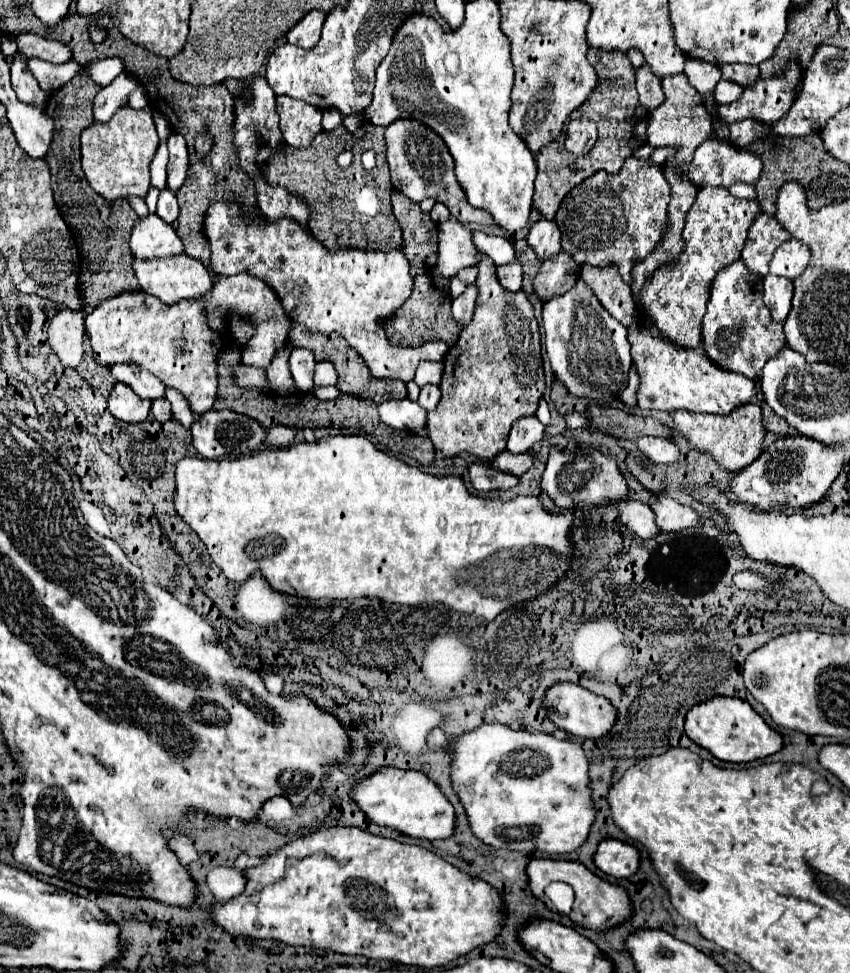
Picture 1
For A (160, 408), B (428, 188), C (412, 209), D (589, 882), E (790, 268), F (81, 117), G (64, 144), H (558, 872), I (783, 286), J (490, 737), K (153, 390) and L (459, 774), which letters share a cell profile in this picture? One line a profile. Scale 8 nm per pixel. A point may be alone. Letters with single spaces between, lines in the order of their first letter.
A
B
C
D H
E
F G
I
J L
K

